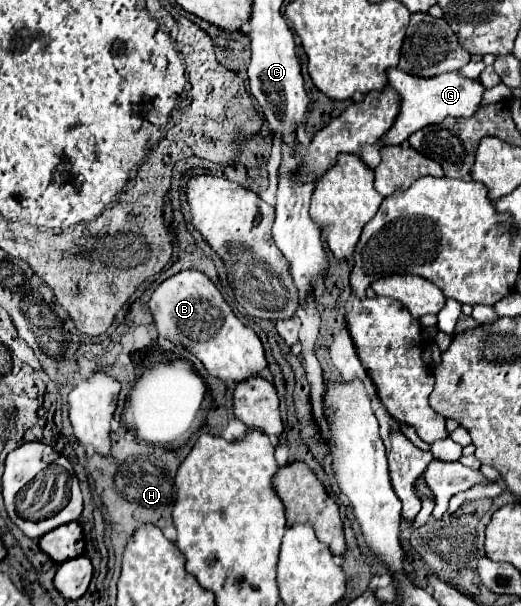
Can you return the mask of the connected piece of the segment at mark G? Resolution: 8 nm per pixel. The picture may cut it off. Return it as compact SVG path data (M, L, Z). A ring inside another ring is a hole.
M387 69L389 85L397 89L401 95L401 113L397 117L395 127L389 129L389 133L383 137L381 143L387 145L401 145L407 141L407 137L431 123L441 123L445 117L471 117L479 107L485 93L485 87L479 79L469 79L461 75L459 71L453 73L441 73L437 77L415 77L401 69ZM407 125L407 127L401 127Z

